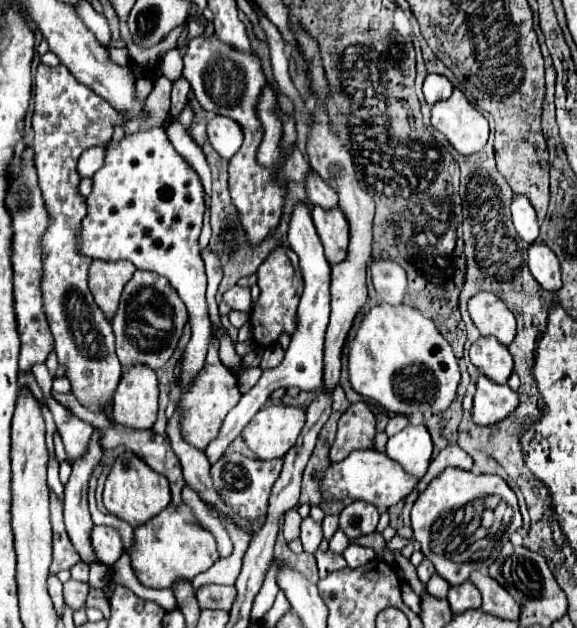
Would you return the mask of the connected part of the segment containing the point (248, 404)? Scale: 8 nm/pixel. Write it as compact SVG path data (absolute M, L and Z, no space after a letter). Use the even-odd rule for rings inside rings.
M297 205L289 223L289 247L297 253L299 257L299 265L301 265L301 273L303 273L303 283L305 283L305 291L301 295L301 303L297 309L297 331L291 337L291 345L285 351L285 359L281 361L279 367L263 371L261 379L257 381L257 385L241 397L241 401L227 413L227 417L223 419L221 431L217 435L217 439L213 439L209 443L209 447L205 449L205 455L209 459L209 463L217 463L217 459L223 457L225 449L241 435L241 431L245 429L245 425L253 419L253 415L265 405L265 401L269 399L269 395L279 389L279 387L299 387L301 391L313 391L313 389L321 389L321 377L323 377L323 337L325 337L325 329L329 323L329 301L331 301L331 293L329 293L329 283L331 283L331 265L327 263L325 255L323 255L323 245L317 237L315 225L311 221L311 215L307 211L307 205Z

